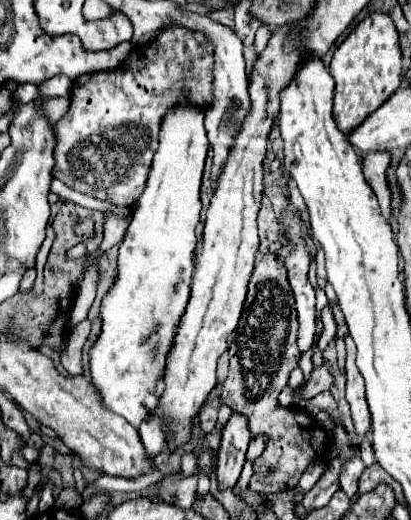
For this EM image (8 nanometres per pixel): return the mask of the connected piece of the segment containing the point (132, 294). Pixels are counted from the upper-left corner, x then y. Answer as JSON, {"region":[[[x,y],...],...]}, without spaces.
{"region":[[[186,106],[170,110],[160,128],[160,146],[146,190],[132,206],[132,222],[120,244],[116,280],[102,298],[102,332],[90,348],[90,378],[102,404],[124,416],[134,428],[158,406],[156,384],[164,378],[166,356],[186,300],[190,300],[194,230],[200,222],[200,180],[206,152],[204,112]]]}

